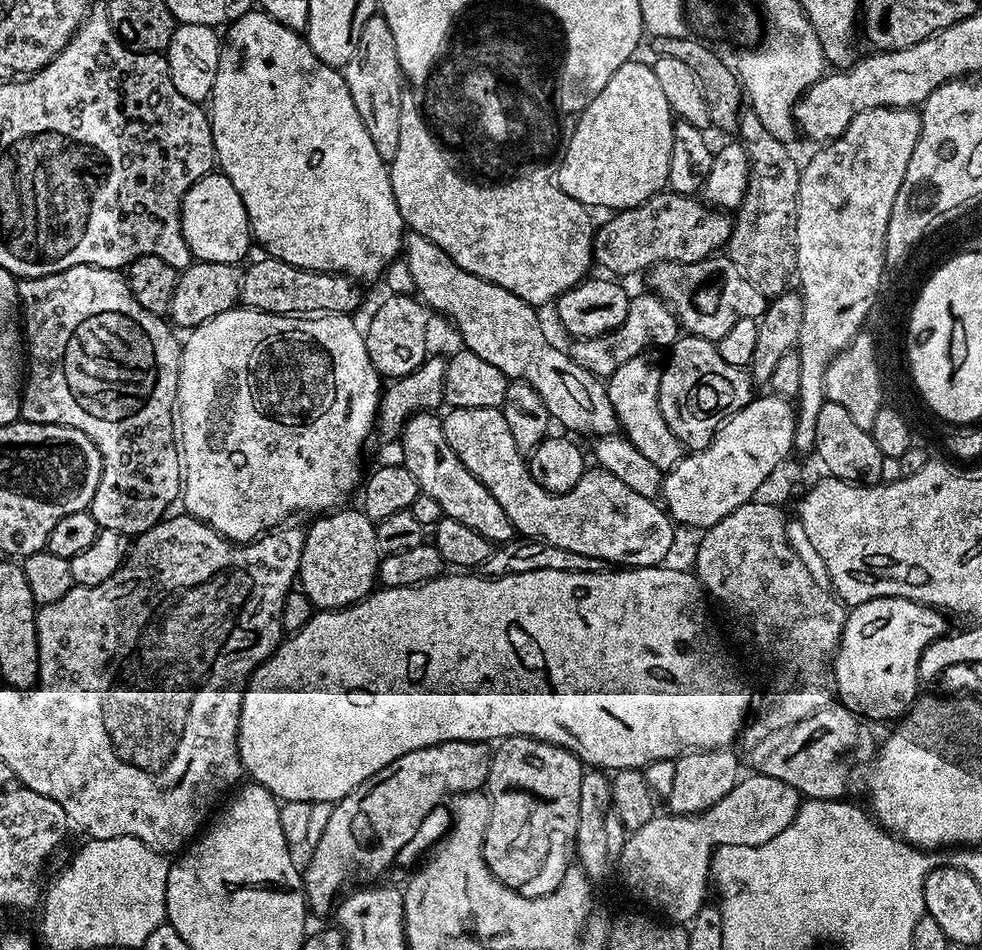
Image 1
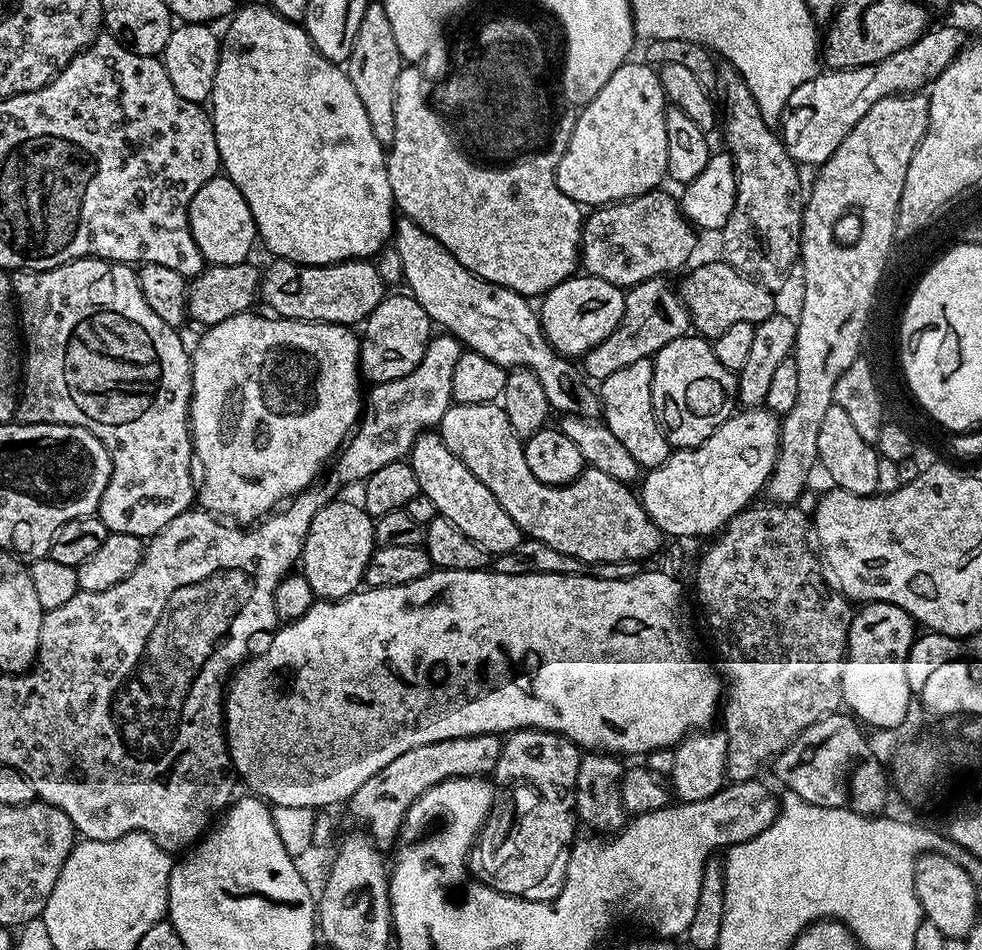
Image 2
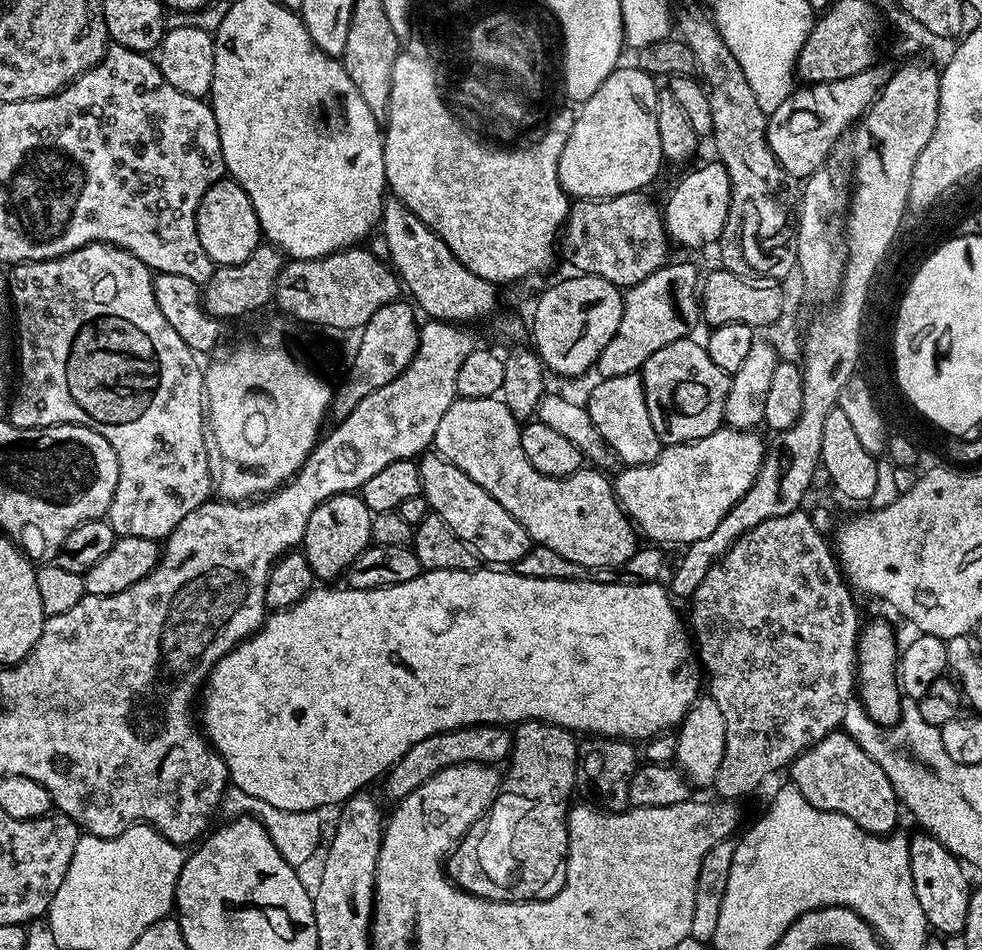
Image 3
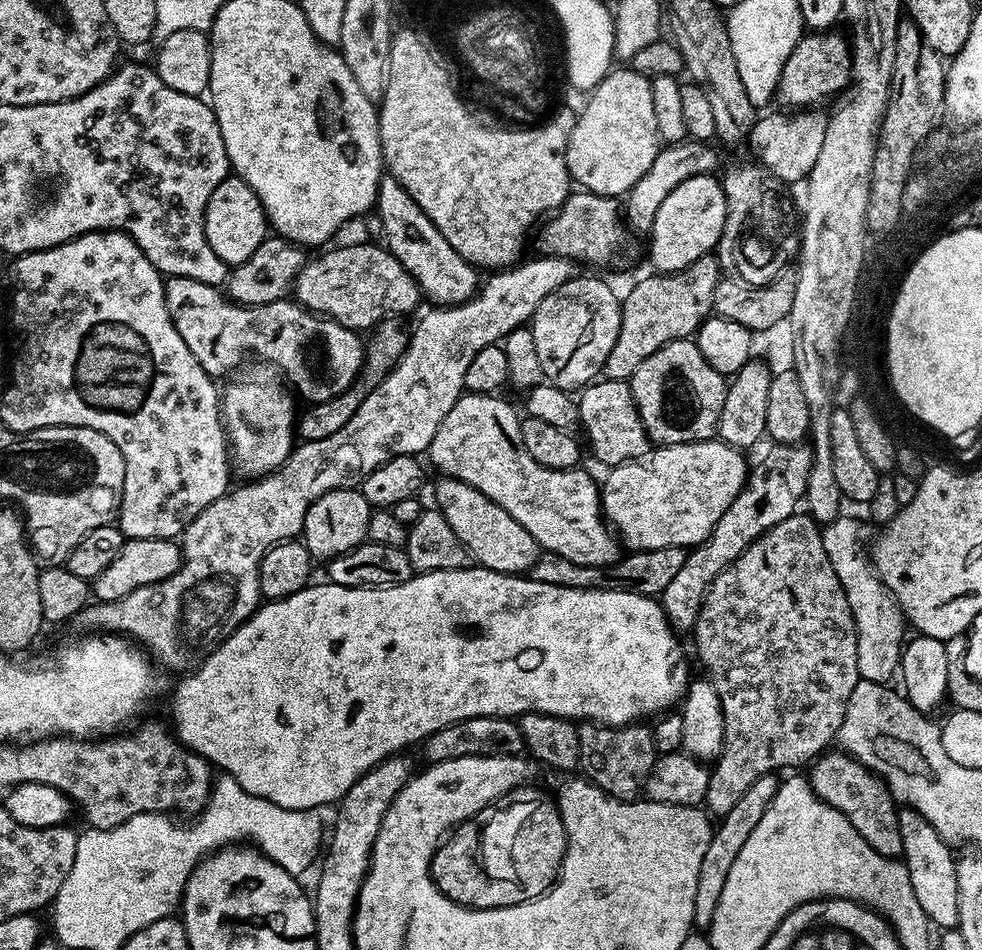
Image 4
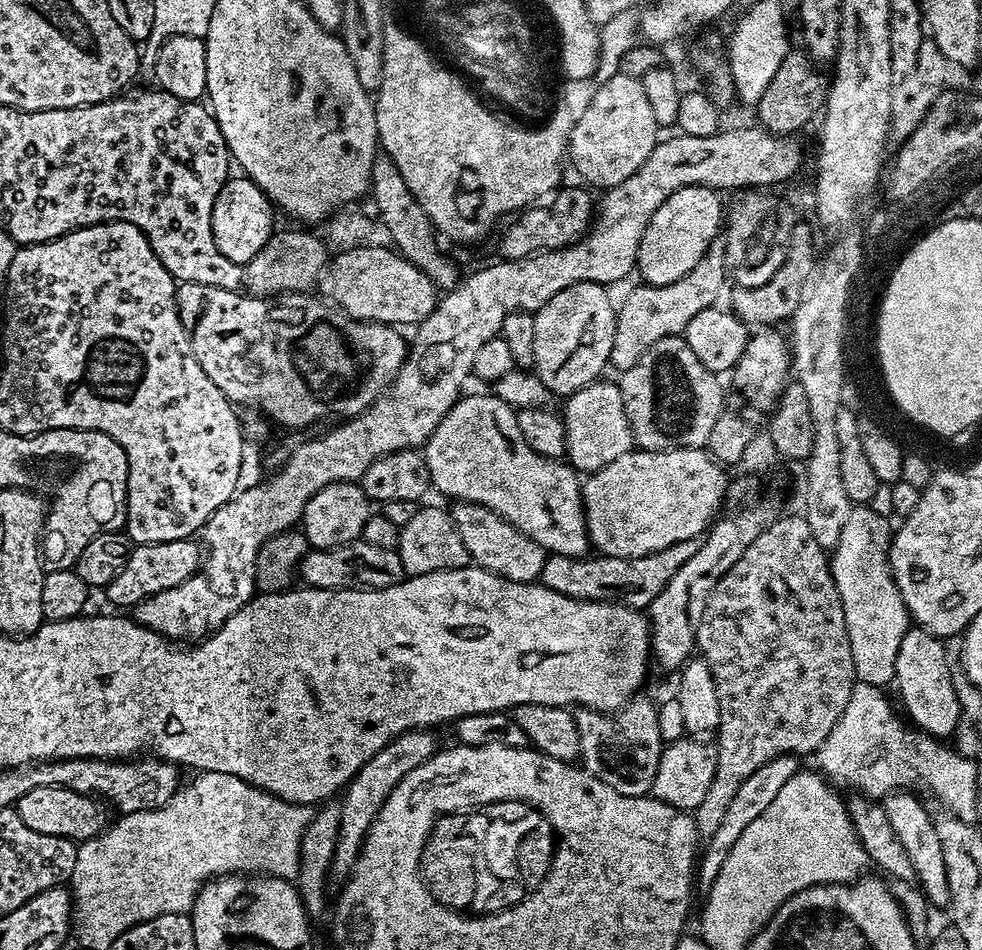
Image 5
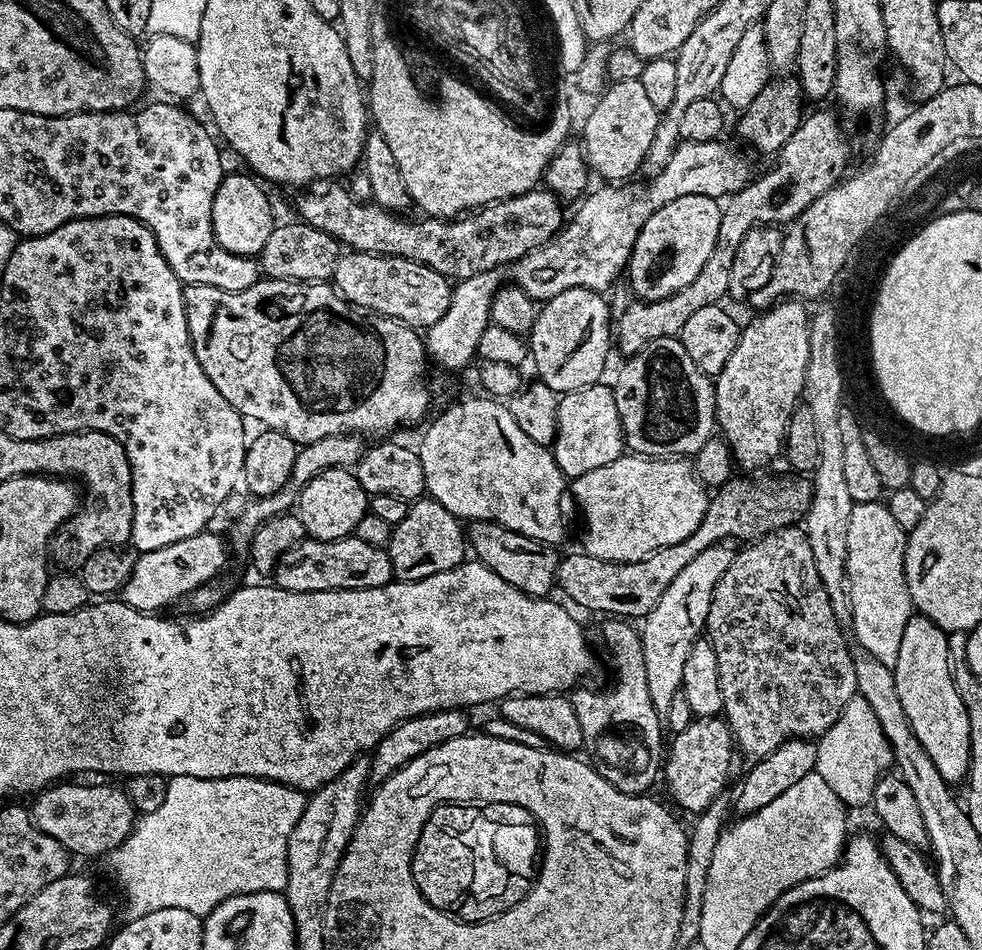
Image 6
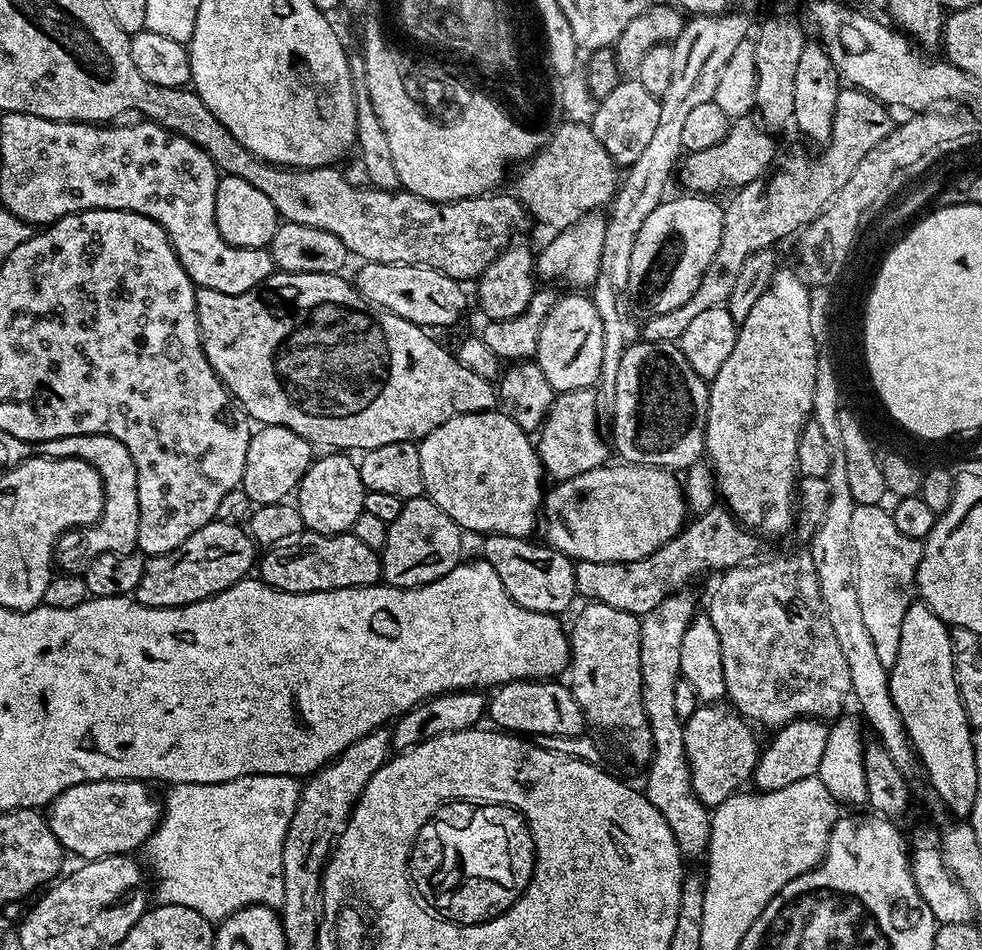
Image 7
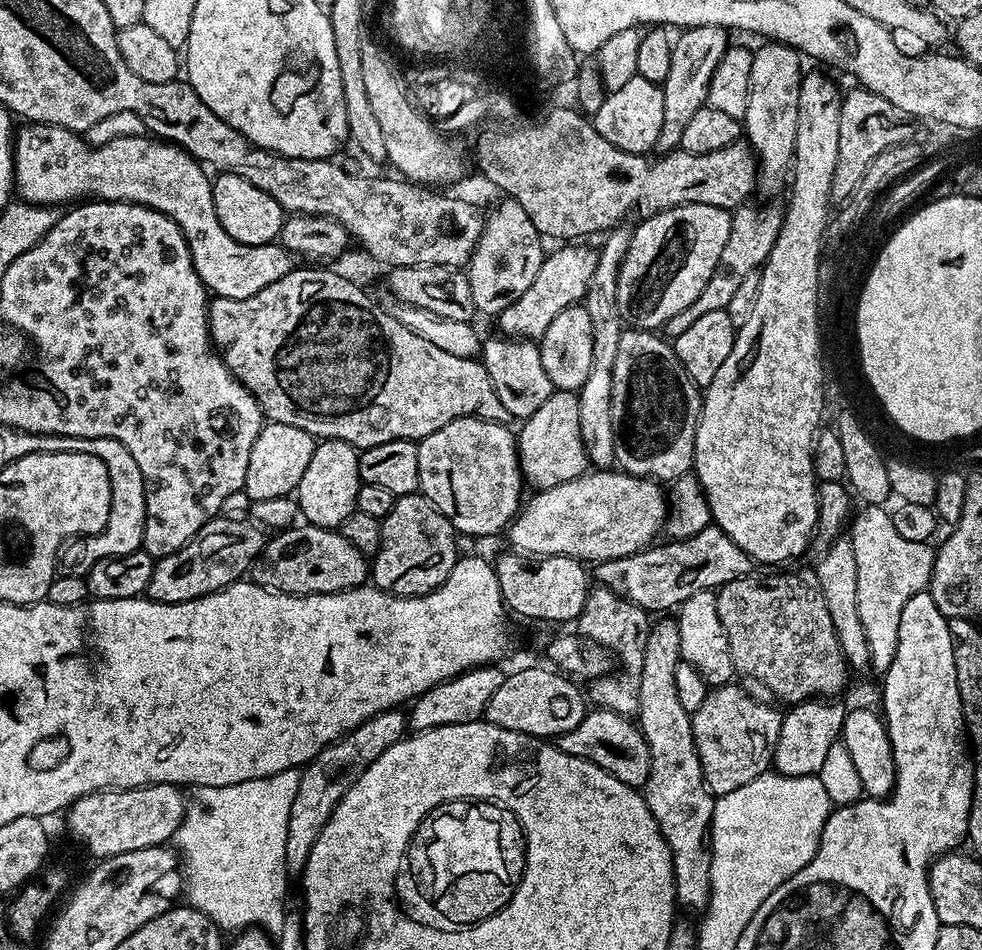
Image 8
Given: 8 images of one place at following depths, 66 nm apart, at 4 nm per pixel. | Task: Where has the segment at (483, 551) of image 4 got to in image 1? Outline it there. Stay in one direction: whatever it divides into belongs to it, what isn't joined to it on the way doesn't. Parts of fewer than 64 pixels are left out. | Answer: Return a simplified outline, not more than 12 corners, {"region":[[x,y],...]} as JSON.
{"region":[[415,412],[402,463],[445,516],[493,546],[514,529],[494,494],[446,442],[444,421]]}

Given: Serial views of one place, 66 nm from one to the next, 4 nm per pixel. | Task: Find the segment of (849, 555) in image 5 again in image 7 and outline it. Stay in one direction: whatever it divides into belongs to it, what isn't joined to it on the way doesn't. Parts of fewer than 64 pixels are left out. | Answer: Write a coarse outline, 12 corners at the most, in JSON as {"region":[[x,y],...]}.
{"region":[[880,504],[850,518],[858,603],[892,669],[924,545]]}

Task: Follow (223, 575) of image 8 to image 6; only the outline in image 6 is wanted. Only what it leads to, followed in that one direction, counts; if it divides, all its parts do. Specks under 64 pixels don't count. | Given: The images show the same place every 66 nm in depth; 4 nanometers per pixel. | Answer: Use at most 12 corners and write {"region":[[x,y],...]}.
{"region":[[212,530],[139,553],[118,599],[153,614],[211,585],[229,549]]}

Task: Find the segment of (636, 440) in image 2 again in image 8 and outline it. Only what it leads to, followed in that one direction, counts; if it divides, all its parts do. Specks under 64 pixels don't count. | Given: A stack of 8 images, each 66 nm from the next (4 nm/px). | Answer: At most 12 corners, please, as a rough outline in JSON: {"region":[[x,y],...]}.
{"region":[[553,391],[519,427],[520,474],[562,486],[590,463],[575,391]]}

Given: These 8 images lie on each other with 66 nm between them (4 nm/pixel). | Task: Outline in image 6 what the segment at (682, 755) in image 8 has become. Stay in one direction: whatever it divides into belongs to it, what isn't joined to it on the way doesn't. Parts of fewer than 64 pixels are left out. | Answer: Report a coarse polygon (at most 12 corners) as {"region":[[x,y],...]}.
{"region":[[737,549],[702,550],[666,586],[639,634],[650,702],[680,691],[714,586]]}

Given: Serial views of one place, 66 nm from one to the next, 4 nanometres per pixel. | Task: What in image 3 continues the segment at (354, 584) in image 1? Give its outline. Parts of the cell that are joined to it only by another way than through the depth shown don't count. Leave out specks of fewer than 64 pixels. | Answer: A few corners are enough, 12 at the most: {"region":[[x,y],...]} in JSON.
{"region":[[359,494],[332,496],[306,522],[313,577],[332,582],[372,544]]}

